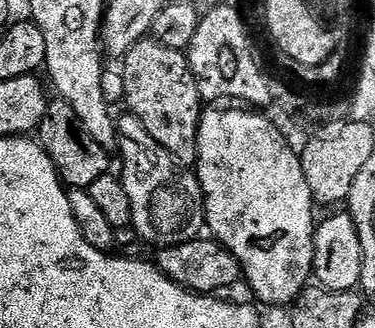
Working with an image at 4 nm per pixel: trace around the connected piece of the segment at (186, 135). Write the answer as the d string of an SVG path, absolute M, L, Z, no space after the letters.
M146 37L126 53L120 73L126 86L123 103L129 106L128 114L135 116L143 129L147 129L147 133L181 166L192 168L197 162L203 100L191 73L188 54Z

